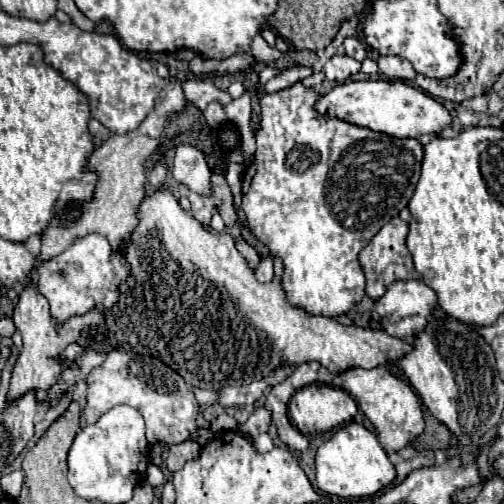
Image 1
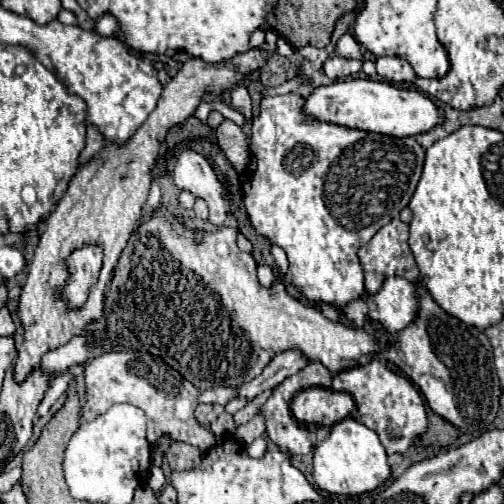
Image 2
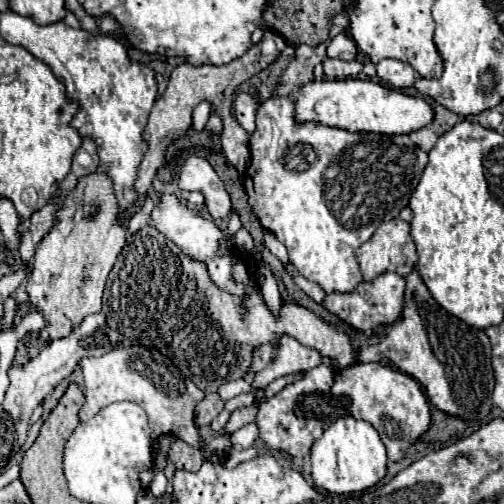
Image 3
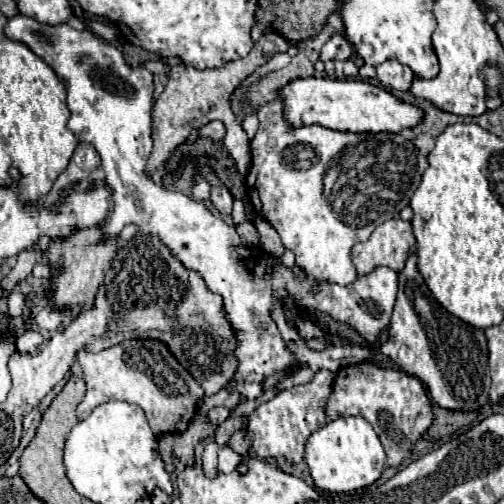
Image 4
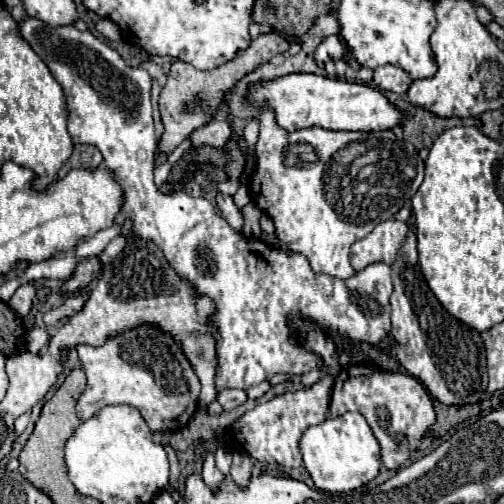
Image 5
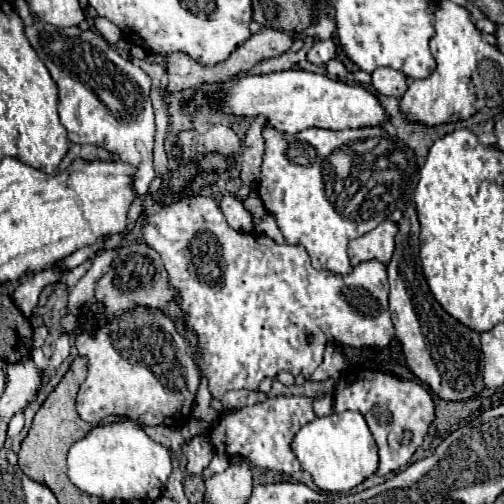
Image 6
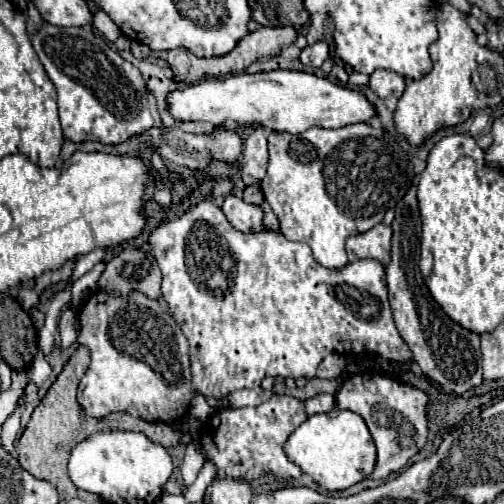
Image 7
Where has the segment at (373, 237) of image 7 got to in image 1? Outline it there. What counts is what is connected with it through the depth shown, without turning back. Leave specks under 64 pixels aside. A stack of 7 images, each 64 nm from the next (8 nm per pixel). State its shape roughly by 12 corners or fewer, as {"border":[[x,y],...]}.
{"border":[[392,218],[362,248],[366,294],[420,280],[406,248],[408,224]]}

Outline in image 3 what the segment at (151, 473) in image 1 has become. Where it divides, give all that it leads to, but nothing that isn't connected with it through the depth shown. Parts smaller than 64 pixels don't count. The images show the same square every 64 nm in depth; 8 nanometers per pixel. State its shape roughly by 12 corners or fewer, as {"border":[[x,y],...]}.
{"border":[[156,472],[150,492],[160,500],[166,494],[166,476]]}

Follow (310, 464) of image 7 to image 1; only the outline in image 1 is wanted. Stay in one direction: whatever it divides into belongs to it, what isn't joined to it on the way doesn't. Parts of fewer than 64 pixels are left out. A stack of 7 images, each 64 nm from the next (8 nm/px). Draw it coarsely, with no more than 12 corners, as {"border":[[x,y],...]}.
{"border":[[336,428],[316,452],[316,484],[372,496],[396,470],[376,434]]}

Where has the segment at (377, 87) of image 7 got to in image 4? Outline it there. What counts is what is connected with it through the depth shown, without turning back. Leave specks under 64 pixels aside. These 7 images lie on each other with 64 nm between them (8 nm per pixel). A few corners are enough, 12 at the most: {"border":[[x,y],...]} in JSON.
{"border":[[396,60],[376,68],[384,88],[406,92],[414,78],[408,66]]}

